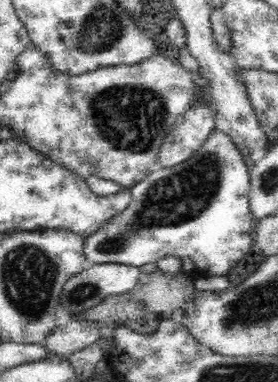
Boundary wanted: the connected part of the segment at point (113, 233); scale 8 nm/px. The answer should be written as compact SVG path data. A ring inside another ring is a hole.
M214 129L193 156L182 164L156 169L138 182L131 190L131 201L120 215L108 225L102 226L94 234L86 237L83 254L89 265L121 264L142 266L154 264L162 257L190 257L197 269L191 272L195 279L208 276L226 276L230 270L248 254L255 238L252 230L250 211L250 170L246 167L242 150L236 146L228 133Z

